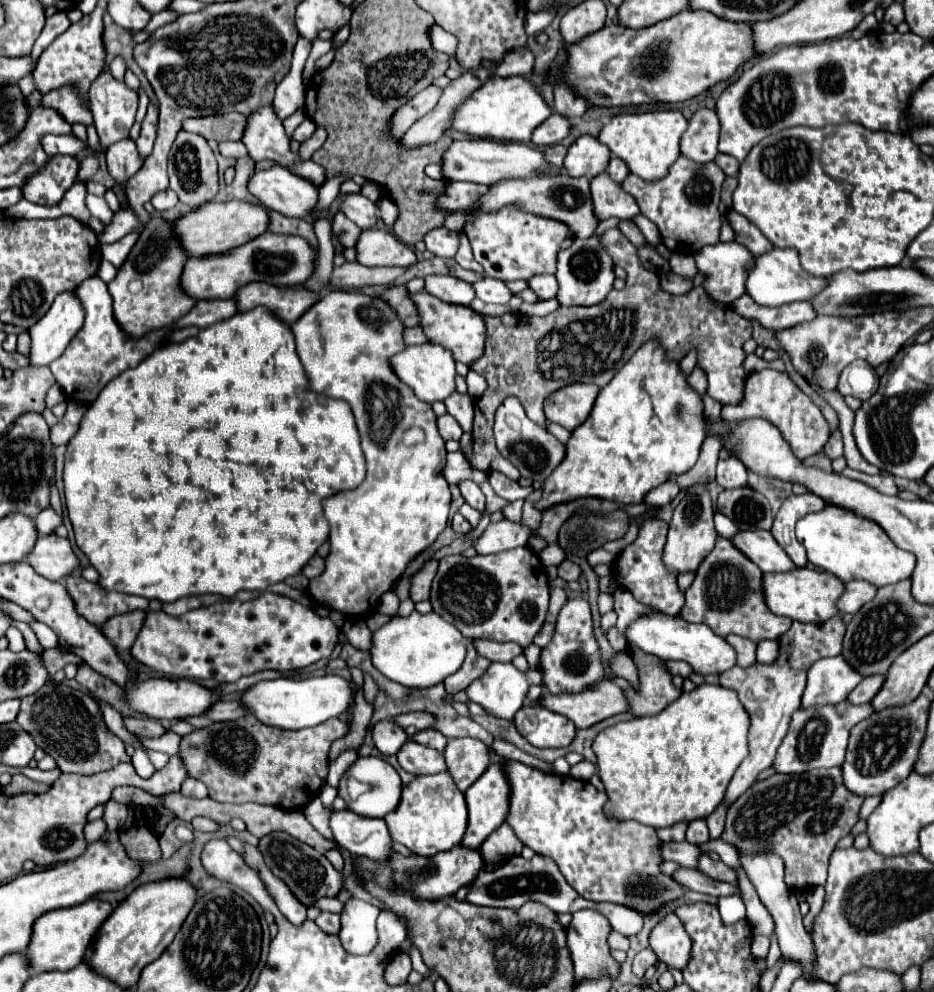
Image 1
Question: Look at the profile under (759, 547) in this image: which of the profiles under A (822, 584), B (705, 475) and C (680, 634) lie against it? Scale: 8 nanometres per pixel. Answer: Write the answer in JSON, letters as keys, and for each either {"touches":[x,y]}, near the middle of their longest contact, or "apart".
{"A":{"touches":[780,572]},"B":"apart","C":"apart"}

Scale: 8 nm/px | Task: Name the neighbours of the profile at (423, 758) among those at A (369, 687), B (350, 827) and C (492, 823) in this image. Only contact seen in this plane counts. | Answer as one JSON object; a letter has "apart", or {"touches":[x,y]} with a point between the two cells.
{"A":"apart","B":"apart","C":"apart"}

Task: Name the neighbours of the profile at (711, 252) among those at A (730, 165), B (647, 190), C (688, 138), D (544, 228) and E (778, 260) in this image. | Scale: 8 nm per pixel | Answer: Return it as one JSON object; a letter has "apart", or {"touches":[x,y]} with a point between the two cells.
{"A":"apart","B":{"touches":[705,246]},"C":"apart","D":"apart","E":{"touches":[748,274]}}

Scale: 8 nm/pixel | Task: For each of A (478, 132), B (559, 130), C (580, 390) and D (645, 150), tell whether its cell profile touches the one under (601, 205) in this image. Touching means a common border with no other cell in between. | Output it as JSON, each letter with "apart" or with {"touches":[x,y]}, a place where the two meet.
{"A":"apart","B":"apart","C":"apart","D":"apart"}

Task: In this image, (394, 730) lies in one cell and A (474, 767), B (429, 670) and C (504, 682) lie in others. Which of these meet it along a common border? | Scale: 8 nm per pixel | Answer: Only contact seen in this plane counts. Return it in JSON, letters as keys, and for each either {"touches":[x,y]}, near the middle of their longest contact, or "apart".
{"A":"apart","B":"apart","C":"apart"}

